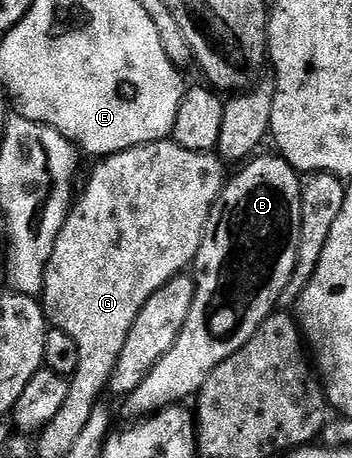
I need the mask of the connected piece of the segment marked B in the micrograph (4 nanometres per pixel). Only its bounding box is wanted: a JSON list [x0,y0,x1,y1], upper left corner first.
[125,152,301,416]

